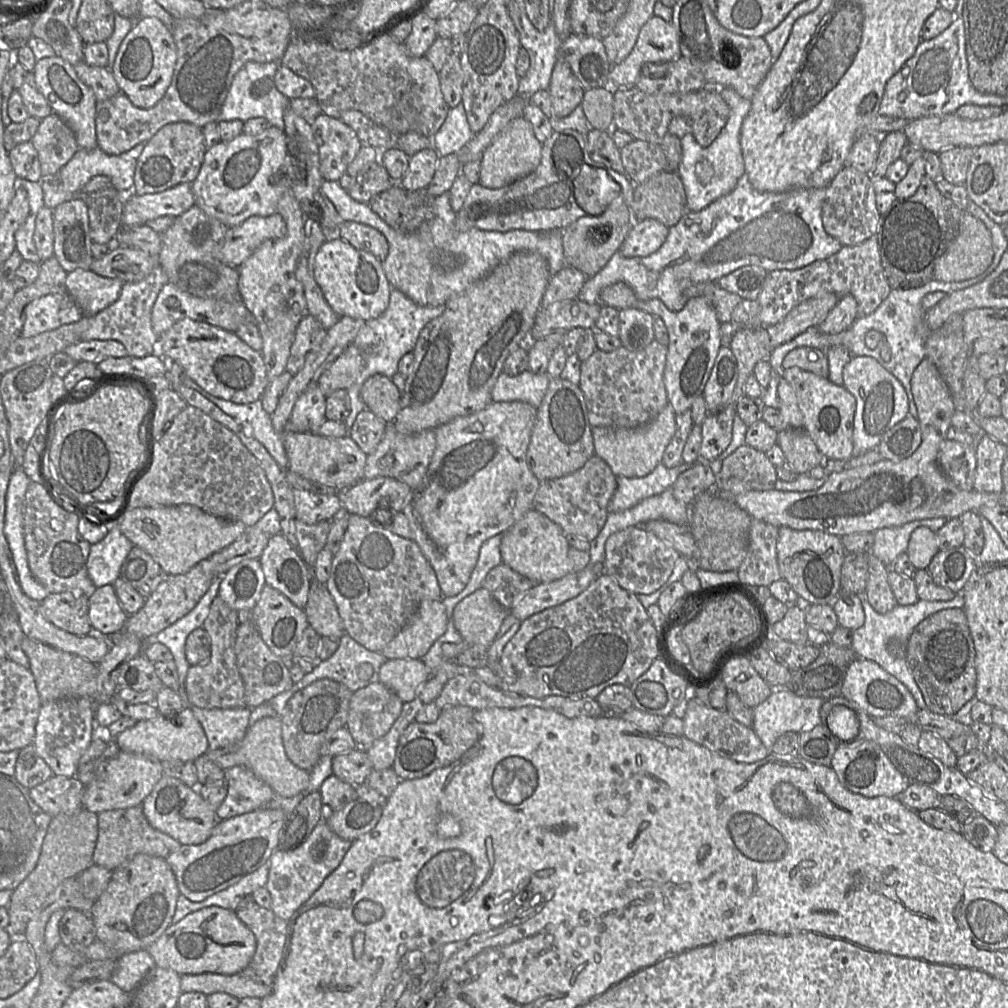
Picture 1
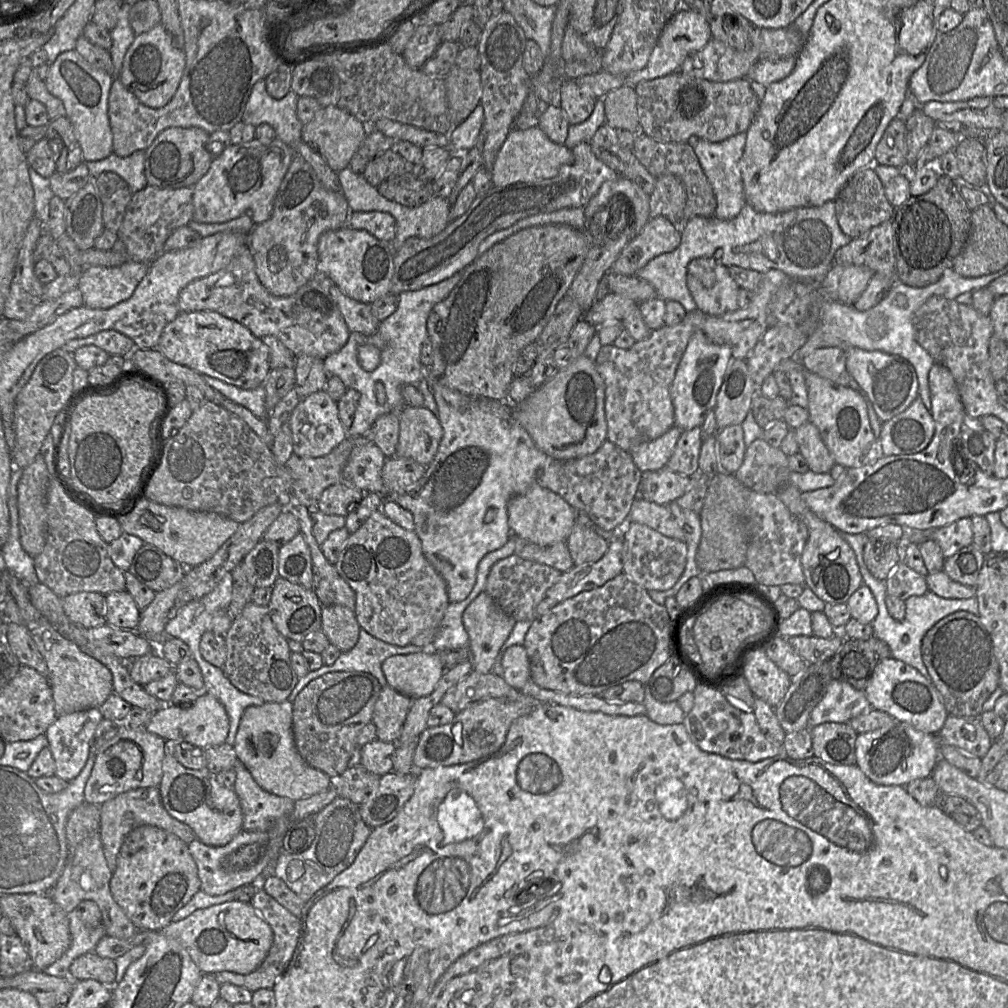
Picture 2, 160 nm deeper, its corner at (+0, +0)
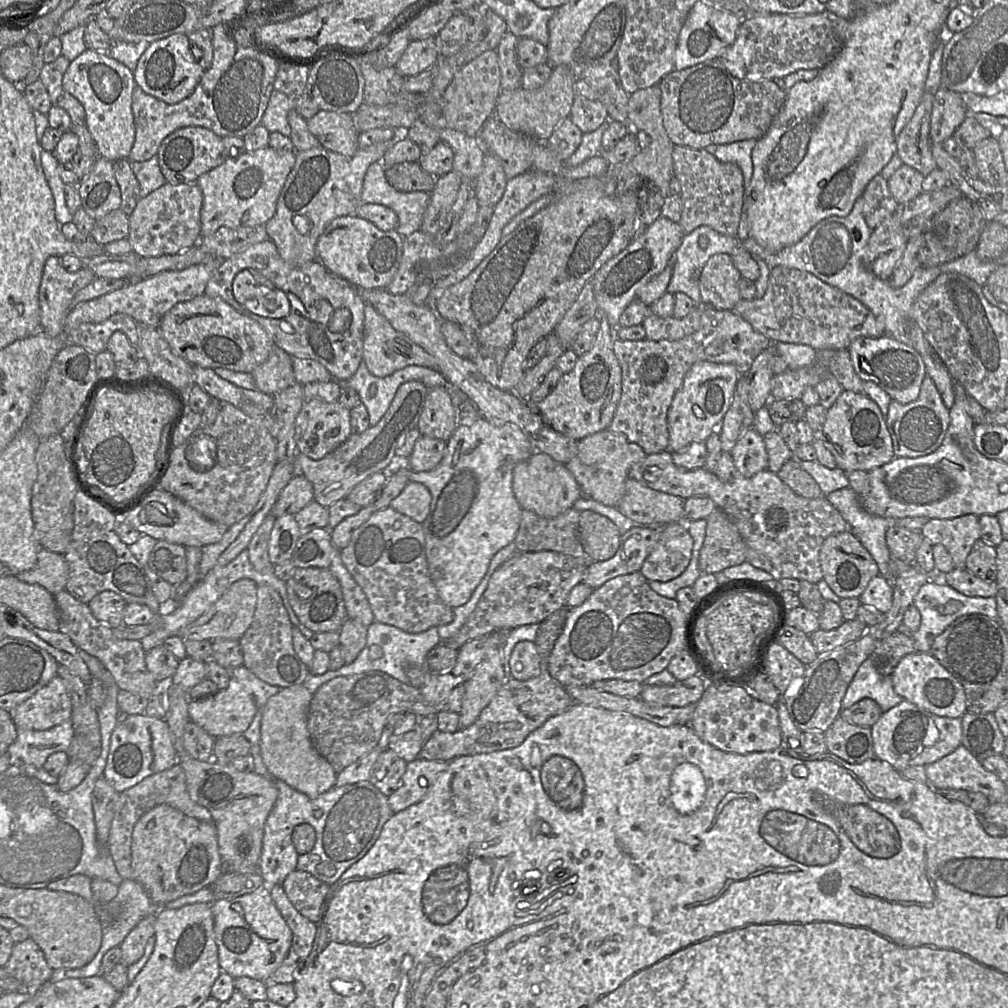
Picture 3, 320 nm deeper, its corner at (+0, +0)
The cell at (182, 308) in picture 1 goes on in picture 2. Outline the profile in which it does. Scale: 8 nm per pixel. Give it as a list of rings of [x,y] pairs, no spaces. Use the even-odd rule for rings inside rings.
[[[245,247],[220,271],[185,286],[179,294],[178,305],[181,313],[217,312],[239,322],[260,339],[267,335],[276,337],[296,356],[324,360],[339,351],[351,335],[331,294],[334,286],[330,278],[317,273],[295,294],[286,297],[273,295],[261,284],[252,254]]]

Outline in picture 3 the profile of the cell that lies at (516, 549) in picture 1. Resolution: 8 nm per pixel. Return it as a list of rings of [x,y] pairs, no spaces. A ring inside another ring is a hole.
[[[537,451],[514,467],[512,490],[522,510],[529,510],[546,518],[555,517],[573,507],[575,501],[583,494],[572,473],[564,464]]]

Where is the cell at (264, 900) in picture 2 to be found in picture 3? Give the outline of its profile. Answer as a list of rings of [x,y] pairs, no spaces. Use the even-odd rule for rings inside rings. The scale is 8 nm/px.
[[[281,885],[269,886],[269,890],[273,902],[292,932],[292,943],[283,963],[264,982],[266,985],[293,984],[312,950],[318,930],[317,923],[308,920],[295,909]]]

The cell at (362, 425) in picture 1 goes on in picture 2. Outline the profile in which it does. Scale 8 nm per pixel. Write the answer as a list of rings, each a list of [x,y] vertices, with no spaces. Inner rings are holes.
[[[397,412],[380,416],[365,437],[375,443],[387,458],[395,457],[399,440]]]

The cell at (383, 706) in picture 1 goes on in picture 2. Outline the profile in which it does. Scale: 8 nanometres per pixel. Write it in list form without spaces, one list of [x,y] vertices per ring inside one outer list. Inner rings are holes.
[[[388,685],[382,687],[371,720],[376,727],[378,740],[398,741],[412,701],[412,698]]]

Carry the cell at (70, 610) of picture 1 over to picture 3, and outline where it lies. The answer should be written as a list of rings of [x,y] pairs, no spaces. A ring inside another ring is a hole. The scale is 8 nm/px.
[[[106,590],[93,597],[88,603],[93,615],[111,628],[123,624],[123,614],[127,602],[119,594]]]

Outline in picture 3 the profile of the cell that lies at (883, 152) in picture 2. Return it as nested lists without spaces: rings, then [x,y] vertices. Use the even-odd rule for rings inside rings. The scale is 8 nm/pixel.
[[[924,91],[908,124],[897,138],[897,151],[903,164],[927,176],[937,167],[929,137],[934,94]]]

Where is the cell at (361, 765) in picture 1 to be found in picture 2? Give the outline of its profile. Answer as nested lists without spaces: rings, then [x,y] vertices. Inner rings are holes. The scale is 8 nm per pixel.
[[[373,740],[358,747],[355,762],[373,774],[382,776],[393,770],[393,754],[396,742]]]

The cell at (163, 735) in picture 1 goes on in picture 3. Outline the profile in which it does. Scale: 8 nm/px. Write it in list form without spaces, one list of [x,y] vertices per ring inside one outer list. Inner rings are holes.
[[[231,678],[226,688],[218,690],[215,694],[191,700],[188,707],[189,719],[214,738],[242,734],[251,725],[257,711],[253,695],[234,678]]]

